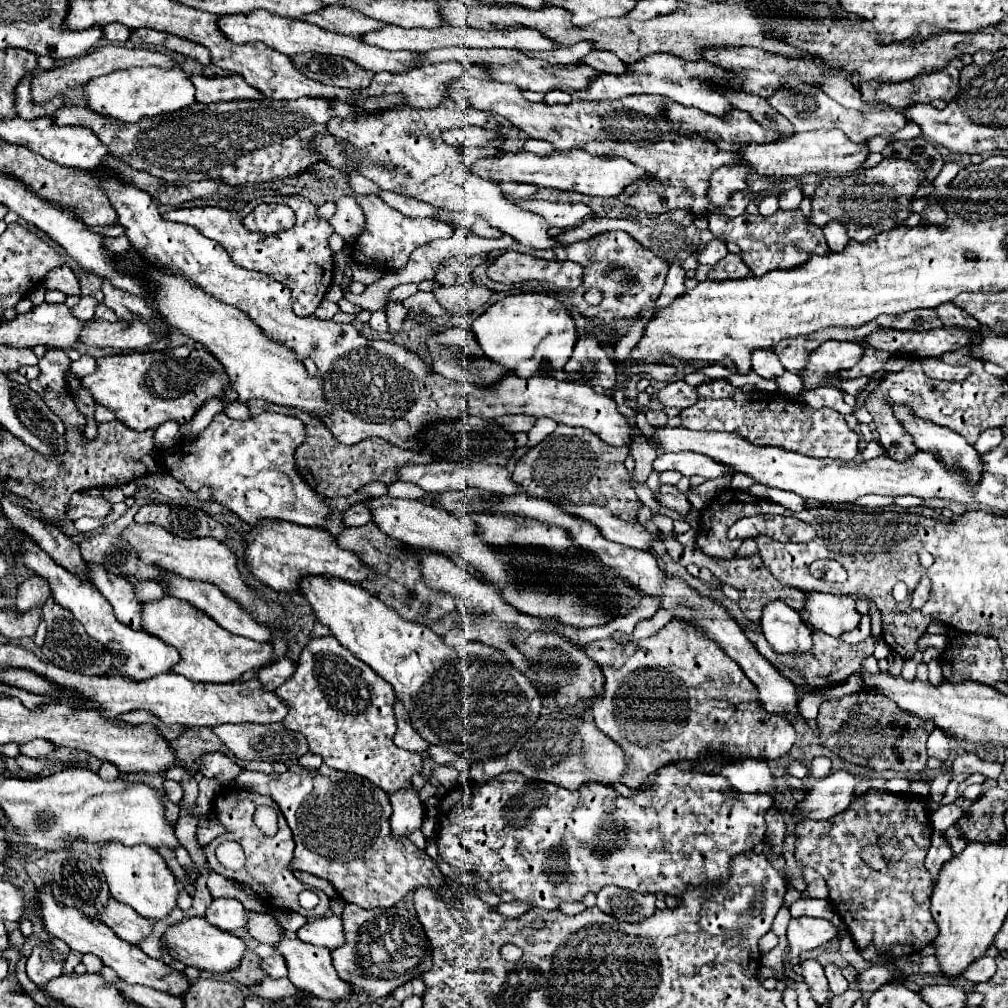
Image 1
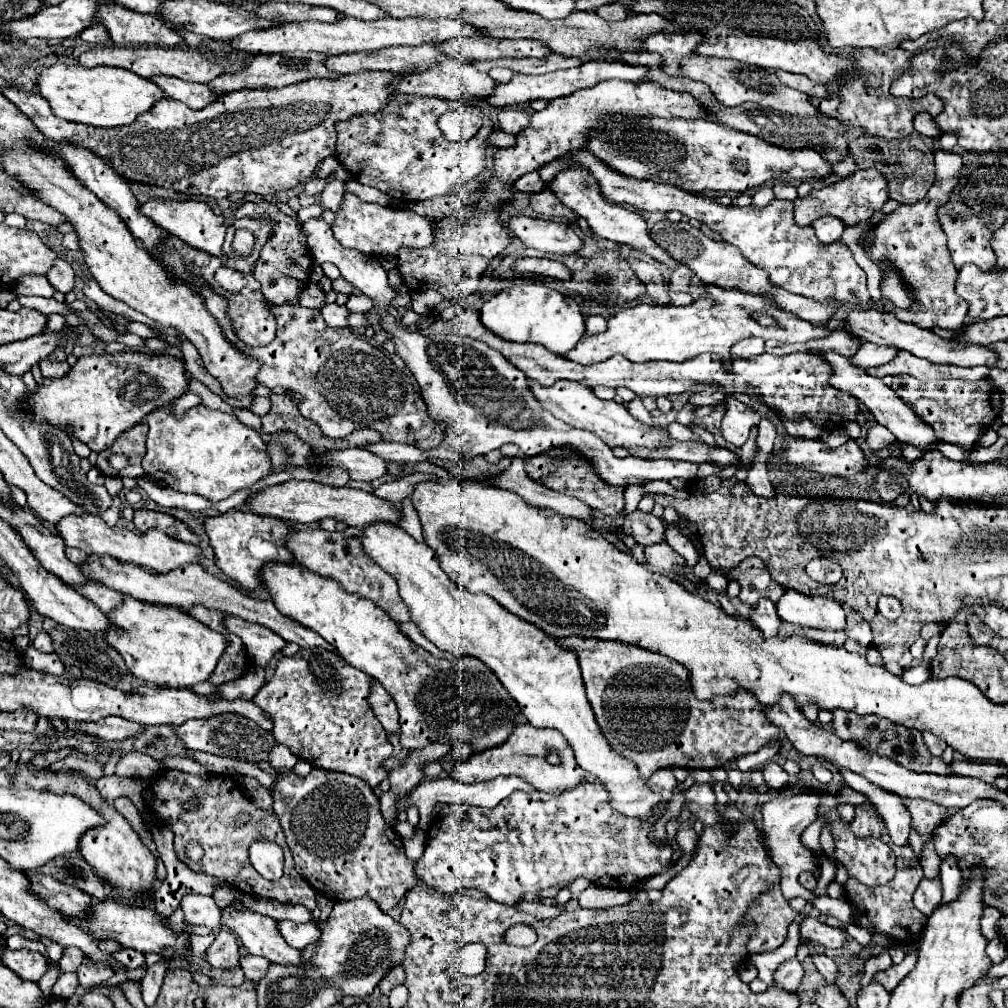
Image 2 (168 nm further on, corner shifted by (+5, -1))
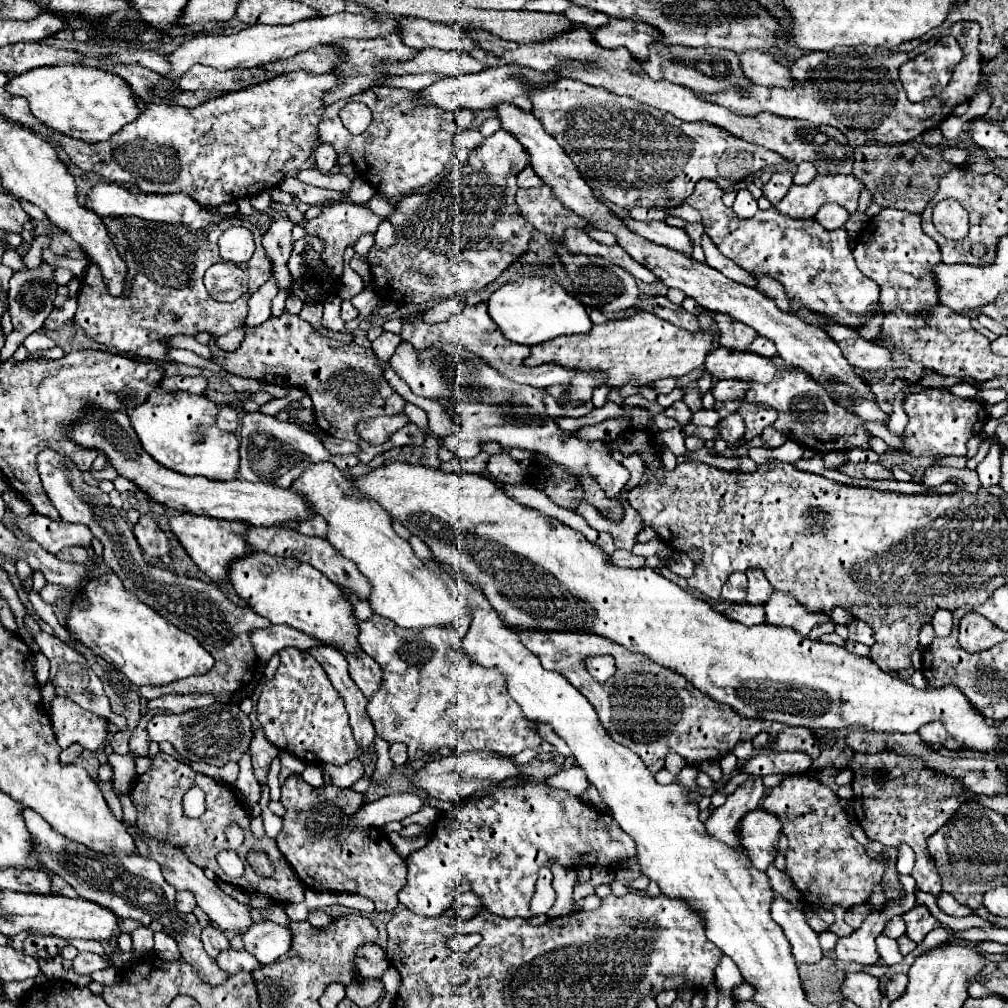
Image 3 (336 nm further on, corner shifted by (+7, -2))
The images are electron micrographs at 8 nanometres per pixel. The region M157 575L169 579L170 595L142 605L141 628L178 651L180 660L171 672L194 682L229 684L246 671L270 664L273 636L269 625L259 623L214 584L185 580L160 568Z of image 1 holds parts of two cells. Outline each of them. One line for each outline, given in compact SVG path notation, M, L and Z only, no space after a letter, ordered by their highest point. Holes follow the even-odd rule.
M157 568L157 575L162 575L169 579L169 592L171 596L189 602L192 606L195 606L198 610L210 616L214 622L217 622L220 627L225 628L228 632L245 636L245 638L250 638L250 640L255 640L255 642L271 643L273 641L269 625L259 623L254 618L254 615L247 612L235 600L228 598L227 594L223 594L222 590L218 589L218 586L209 584L209 582L185 580L185 578L175 576L160 568Z
M163 596L162 599L145 602L142 605L141 628L178 651L180 660L171 672L181 674L190 681L235 683L246 671L258 671L271 662L272 643L255 642L245 636L230 633L206 613L175 596Z

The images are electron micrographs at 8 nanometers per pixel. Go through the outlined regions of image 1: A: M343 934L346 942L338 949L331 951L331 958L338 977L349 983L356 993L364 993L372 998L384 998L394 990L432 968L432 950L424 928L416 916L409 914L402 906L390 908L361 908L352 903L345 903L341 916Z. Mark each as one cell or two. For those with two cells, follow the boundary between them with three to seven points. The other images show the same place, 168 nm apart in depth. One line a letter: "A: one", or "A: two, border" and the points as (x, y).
A: one

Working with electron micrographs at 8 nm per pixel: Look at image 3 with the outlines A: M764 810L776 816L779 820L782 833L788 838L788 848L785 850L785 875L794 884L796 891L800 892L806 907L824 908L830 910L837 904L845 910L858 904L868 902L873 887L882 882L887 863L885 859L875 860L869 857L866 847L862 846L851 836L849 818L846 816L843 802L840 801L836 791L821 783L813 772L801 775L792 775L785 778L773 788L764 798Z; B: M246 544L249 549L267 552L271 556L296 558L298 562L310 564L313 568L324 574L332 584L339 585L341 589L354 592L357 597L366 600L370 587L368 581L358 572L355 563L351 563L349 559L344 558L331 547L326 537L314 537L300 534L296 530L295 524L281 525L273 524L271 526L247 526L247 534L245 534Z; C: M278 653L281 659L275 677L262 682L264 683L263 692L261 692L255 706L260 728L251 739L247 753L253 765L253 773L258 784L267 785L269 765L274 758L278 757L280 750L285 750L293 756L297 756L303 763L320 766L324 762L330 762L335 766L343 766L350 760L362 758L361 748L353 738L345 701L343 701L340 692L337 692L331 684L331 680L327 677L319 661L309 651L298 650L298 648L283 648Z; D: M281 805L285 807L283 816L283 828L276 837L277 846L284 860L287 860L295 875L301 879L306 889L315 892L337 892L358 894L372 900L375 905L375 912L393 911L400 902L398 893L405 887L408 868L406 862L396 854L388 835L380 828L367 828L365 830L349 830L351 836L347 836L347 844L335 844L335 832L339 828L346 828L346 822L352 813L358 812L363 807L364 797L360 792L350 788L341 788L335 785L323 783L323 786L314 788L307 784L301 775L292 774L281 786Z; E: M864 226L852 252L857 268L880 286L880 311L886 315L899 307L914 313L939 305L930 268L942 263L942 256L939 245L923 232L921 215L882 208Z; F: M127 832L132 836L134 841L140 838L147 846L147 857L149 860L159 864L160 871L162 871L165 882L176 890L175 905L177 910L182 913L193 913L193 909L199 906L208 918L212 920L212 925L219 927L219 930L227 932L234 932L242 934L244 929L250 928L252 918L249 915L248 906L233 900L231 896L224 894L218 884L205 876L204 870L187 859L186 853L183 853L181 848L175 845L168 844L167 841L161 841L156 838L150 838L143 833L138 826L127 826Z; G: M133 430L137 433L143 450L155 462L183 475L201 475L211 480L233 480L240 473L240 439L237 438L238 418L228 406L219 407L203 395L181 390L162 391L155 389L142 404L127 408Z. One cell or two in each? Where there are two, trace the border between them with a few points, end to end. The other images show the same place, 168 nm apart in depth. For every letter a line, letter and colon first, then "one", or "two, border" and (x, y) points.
A: one
B: one
C: two, border (260, 727), (264, 737), (280, 749)
D: one
E: one
F: two, border (176, 891), (189, 891), (194, 896), (196, 905)
G: two, border (219, 407), (215, 418), (217, 425), (234, 434)

